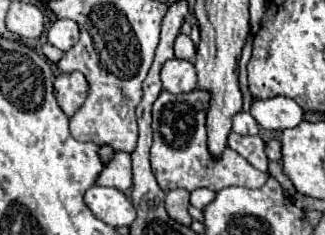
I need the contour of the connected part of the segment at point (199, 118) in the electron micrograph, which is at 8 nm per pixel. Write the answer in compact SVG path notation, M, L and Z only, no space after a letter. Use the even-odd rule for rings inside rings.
M194 89L190 93L178 93L178 95L162 91L160 97L154 101L152 109L154 143L150 149L150 165L158 185L164 191L180 187L186 191L194 191L198 187L220 191L230 185L242 185L252 189L262 187L268 175L254 169L234 149L226 147L220 157L212 157L208 153L206 113L208 113L208 91L204 89Z

